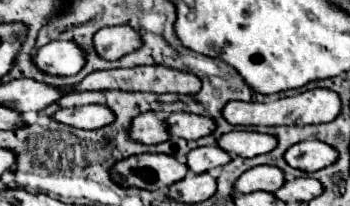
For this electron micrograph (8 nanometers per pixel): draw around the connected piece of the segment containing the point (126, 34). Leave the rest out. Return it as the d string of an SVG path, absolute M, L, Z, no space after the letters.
M112 26L112 28L100 28L94 38L94 50L104 60L118 60L124 54L134 52L142 42L140 34L132 30L130 26Z

